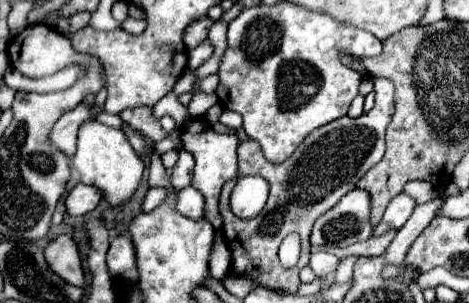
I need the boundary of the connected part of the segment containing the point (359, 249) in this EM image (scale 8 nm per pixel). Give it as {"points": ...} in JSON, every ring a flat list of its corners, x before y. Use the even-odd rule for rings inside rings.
{"points":[[388,231,382,237,370,237,368,241,354,243,354,245,344,247,344,249,336,249,334,253,340,259,344,259,344,257,378,257,384,253,384,249,390,245,392,239,394,239,394,231]]}

